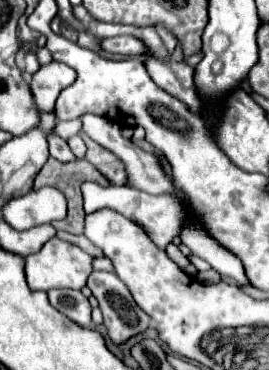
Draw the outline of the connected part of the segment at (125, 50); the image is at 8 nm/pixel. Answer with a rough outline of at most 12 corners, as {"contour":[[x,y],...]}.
{"contour":[[130,36],[102,38],[100,48],[110,54],[146,54],[144,44]]}

